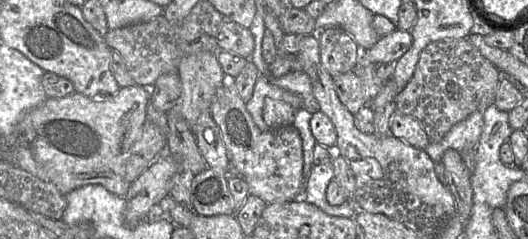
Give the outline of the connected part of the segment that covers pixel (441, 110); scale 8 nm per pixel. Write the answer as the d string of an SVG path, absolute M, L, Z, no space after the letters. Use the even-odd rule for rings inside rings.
M468 37L443 39L429 43L421 52L414 74L395 97L395 111L416 118L425 130L429 143L439 142L457 123L472 113L485 110L495 102L503 74L471 43Z

